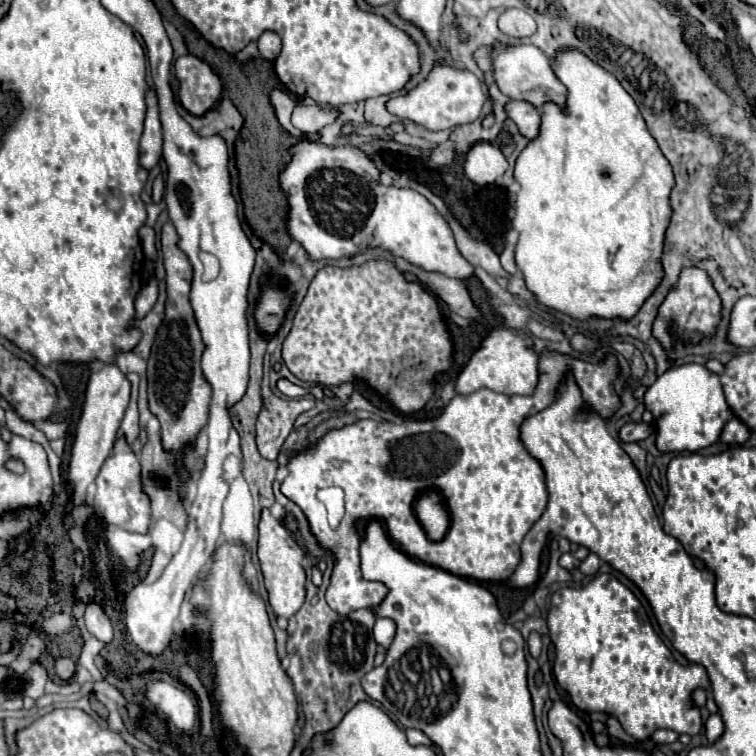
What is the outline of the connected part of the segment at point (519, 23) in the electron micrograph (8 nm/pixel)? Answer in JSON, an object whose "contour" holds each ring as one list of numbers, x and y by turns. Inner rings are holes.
{"contour":[[519,8,505,10,499,16,499,28,501,28,501,32,505,32,513,38,527,38,527,36,535,34,535,30,537,30,533,16]]}

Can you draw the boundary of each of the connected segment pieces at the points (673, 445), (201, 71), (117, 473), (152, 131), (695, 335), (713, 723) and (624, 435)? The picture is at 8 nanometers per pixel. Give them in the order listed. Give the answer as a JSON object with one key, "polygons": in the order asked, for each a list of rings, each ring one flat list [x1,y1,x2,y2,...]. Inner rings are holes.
{"polygons":[[[701,364,669,368,647,388,645,408,653,414,659,452,695,452,719,440,725,422,733,416,727,408,719,376]],[[185,54,175,60,175,74,179,80,179,100,185,110,203,116,219,100,221,82,213,70,199,58]],[[121,436,113,444,111,460,107,460,95,480,97,492,95,492,95,512,107,522,115,524,127,532,137,532,137,534,147,534,149,522,151,522,151,500,143,492,143,482,141,482,141,464,127,440]],[[155,90,147,92,147,118,145,118,145,132,141,138,139,148,139,164,145,170,151,170,159,158,161,158,161,146,163,146,163,130,159,122,159,106]],[[685,268,681,272,679,284,669,292,665,302,659,308,659,316,653,326,653,336,665,346,671,346,671,336,669,336,669,326,675,322,675,328,679,336,687,342,699,342,703,340,703,332,715,332,719,324,719,310,721,310,721,300,711,284,711,278,699,270,699,268]],[[711,714,711,716,709,716,709,720,705,722,705,734,707,734,707,740,709,740,711,744,723,734,721,714]],[[627,422,619,432,619,440,623,440,623,442,639,442,639,440,645,440,651,432,653,432,651,426,647,426,645,422]]]}

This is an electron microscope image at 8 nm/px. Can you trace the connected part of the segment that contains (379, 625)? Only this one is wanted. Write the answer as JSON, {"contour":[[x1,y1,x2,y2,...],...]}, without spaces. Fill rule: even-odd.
{"contour":[[377,618,375,626,373,626,373,638,379,646,389,648,389,644,395,638,395,622,391,618]]}

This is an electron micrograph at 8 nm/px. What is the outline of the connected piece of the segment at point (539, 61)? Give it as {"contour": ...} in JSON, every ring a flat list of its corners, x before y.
{"contour":[[497,42,493,44,491,64,493,64,493,78,505,96,513,100,527,100,537,108,539,104,543,104,543,100,555,100,557,104,563,104,563,96,567,94,567,90,563,88,563,84,559,84,559,80,555,80,549,56,545,56,537,46,531,44,505,46]]}

